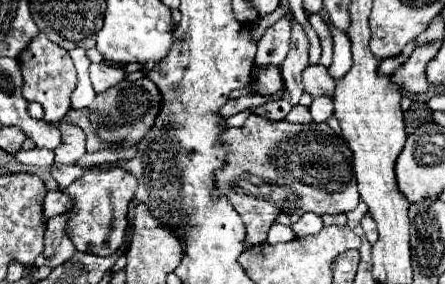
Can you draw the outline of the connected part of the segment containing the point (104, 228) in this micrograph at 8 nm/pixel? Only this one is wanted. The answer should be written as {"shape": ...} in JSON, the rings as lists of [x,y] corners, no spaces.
{"shape":[[[121,167],[109,169],[109,171],[87,171],[81,179],[73,181],[67,189],[63,189],[73,199],[73,207],[69,213],[69,237],[77,251],[93,253],[93,255],[111,255],[115,253],[123,239],[127,229],[127,205],[133,199],[137,187],[135,175],[127,173]]]}

